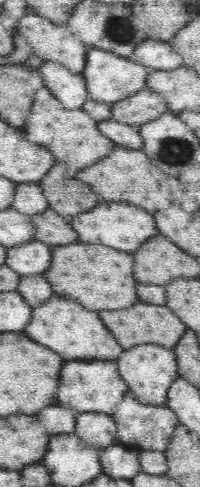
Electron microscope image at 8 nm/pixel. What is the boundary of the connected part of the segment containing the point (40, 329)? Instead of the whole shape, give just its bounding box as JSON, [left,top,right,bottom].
[23,296,124,360]

